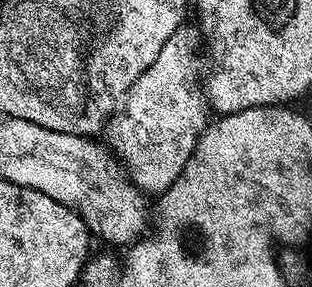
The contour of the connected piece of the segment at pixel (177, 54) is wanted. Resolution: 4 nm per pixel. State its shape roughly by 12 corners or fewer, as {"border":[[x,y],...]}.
{"border":[[170,34],[106,125],[145,194],[174,183],[210,120],[202,37]]}

